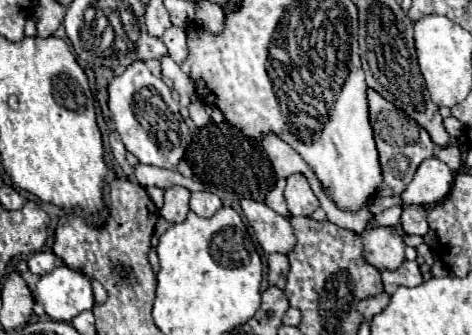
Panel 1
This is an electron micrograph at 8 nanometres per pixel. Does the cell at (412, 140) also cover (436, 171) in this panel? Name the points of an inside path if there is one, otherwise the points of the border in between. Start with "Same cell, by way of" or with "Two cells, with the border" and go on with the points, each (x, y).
Two cells, with the border (400, 197), (402, 192), (408, 187), (408, 184), (414, 179), (420, 164), (424, 160), (434, 157)

